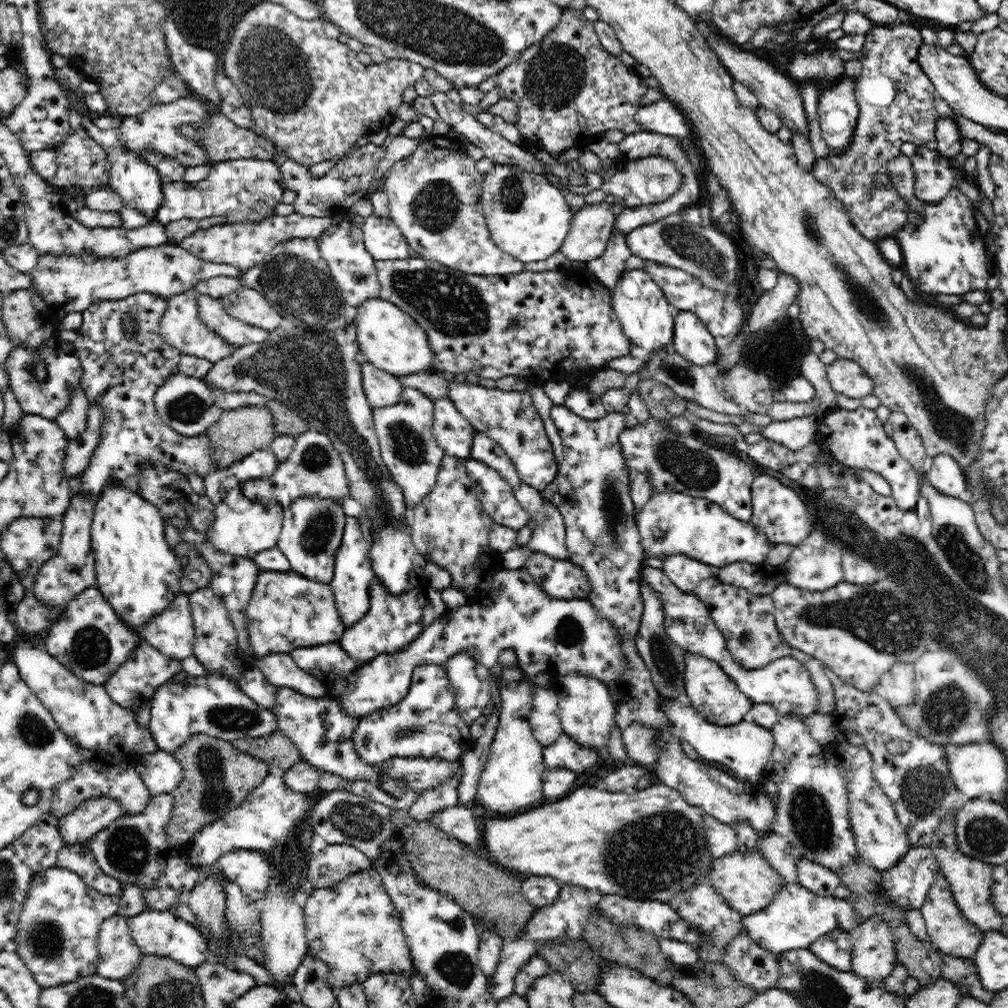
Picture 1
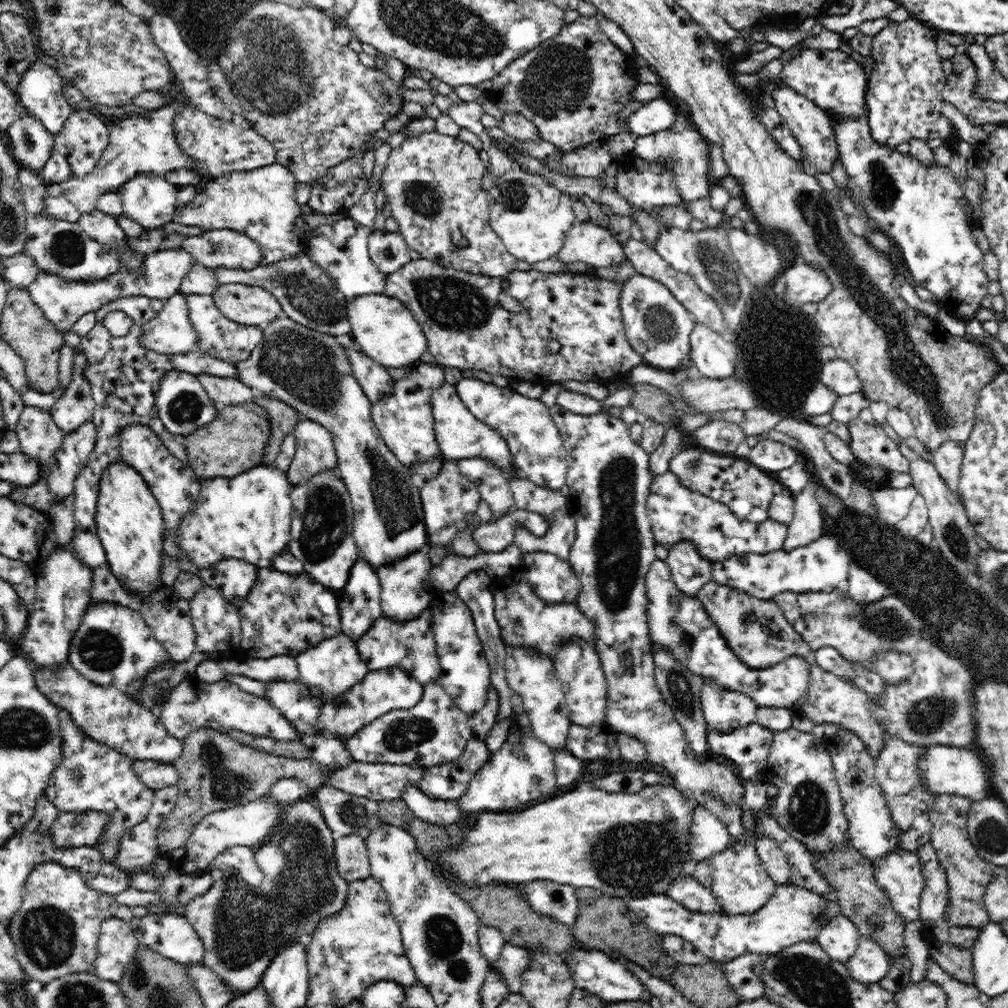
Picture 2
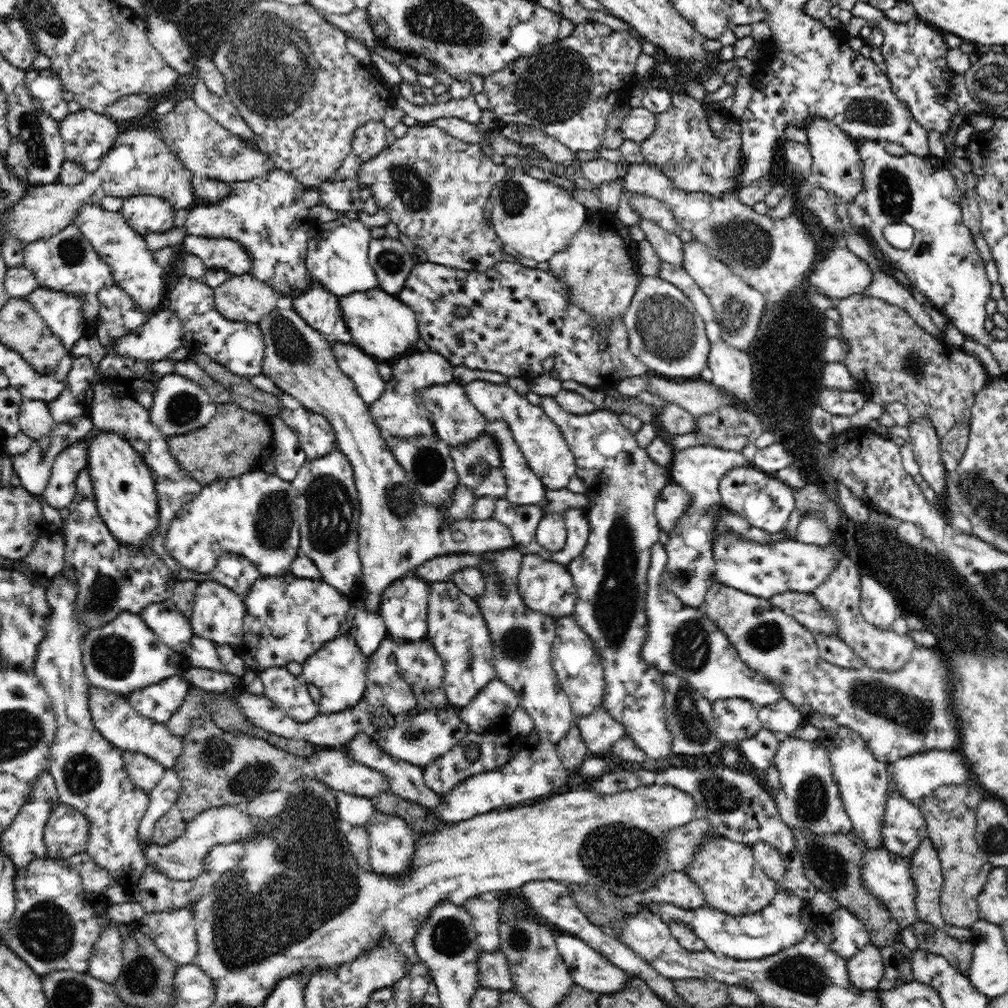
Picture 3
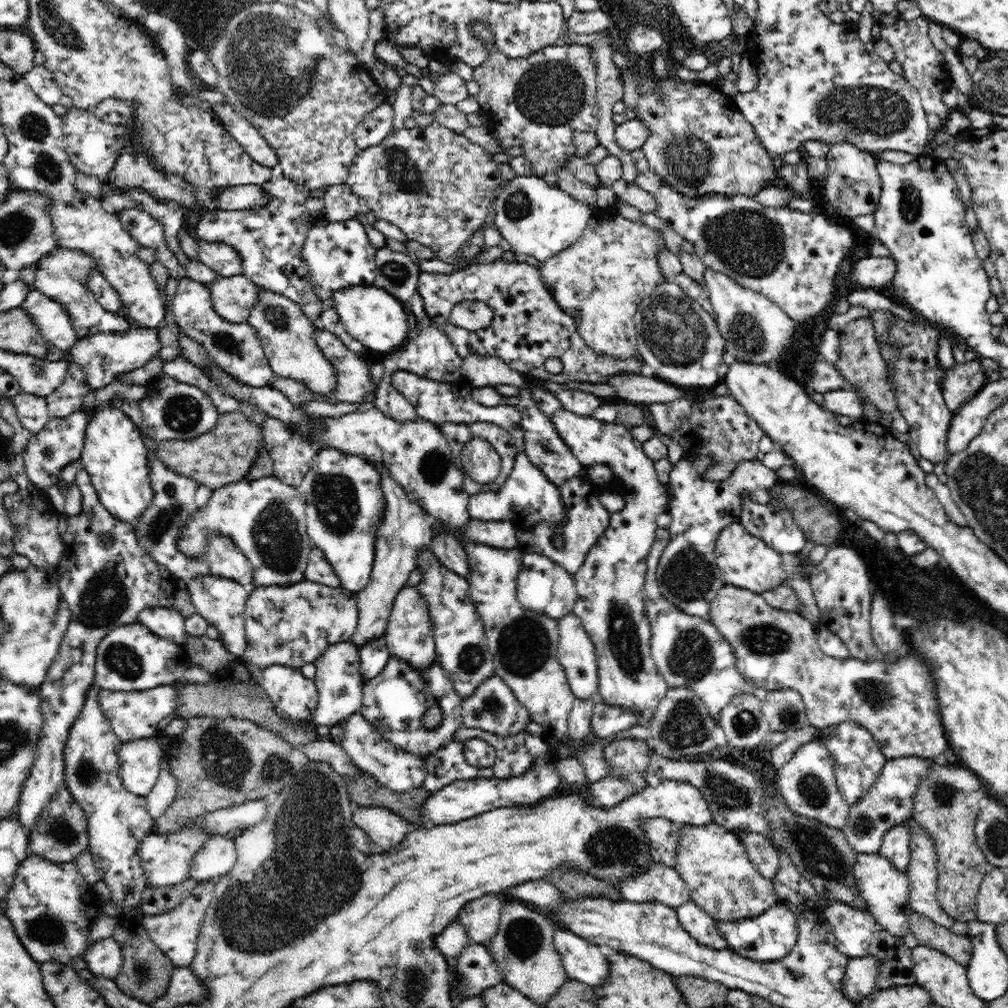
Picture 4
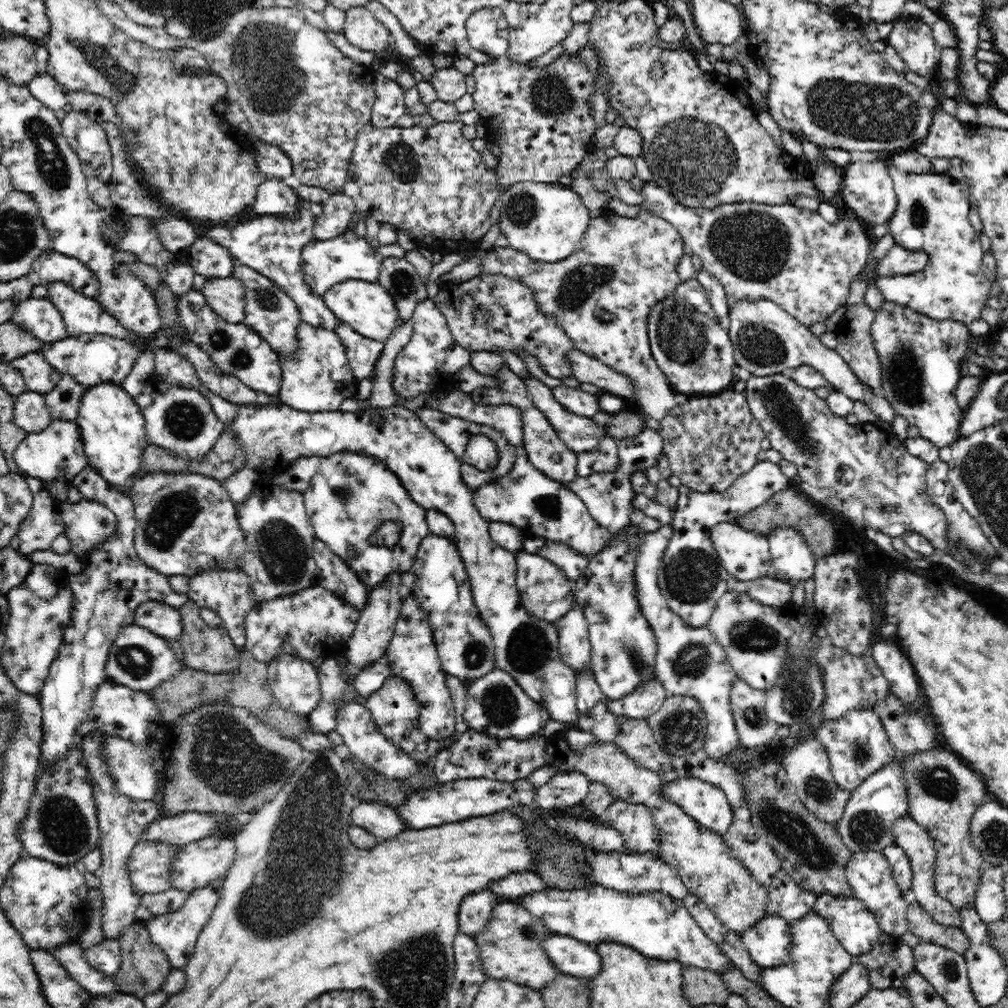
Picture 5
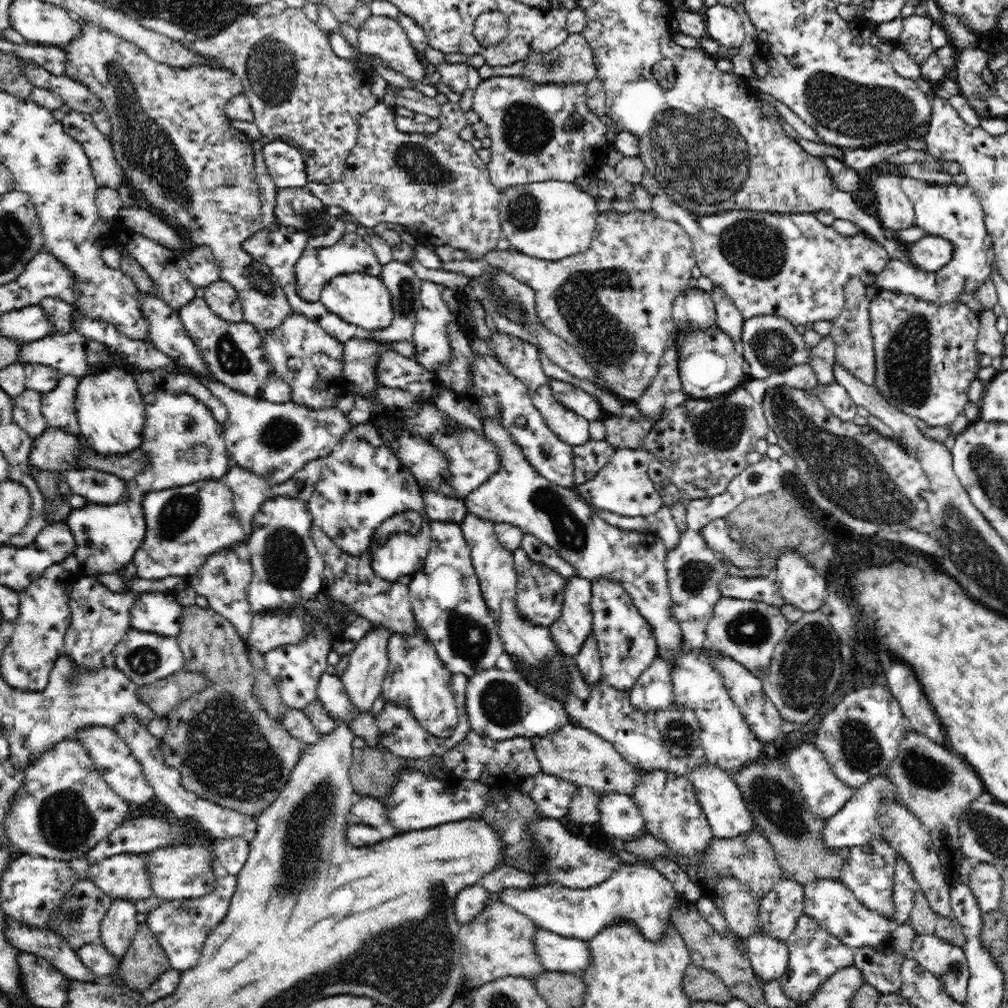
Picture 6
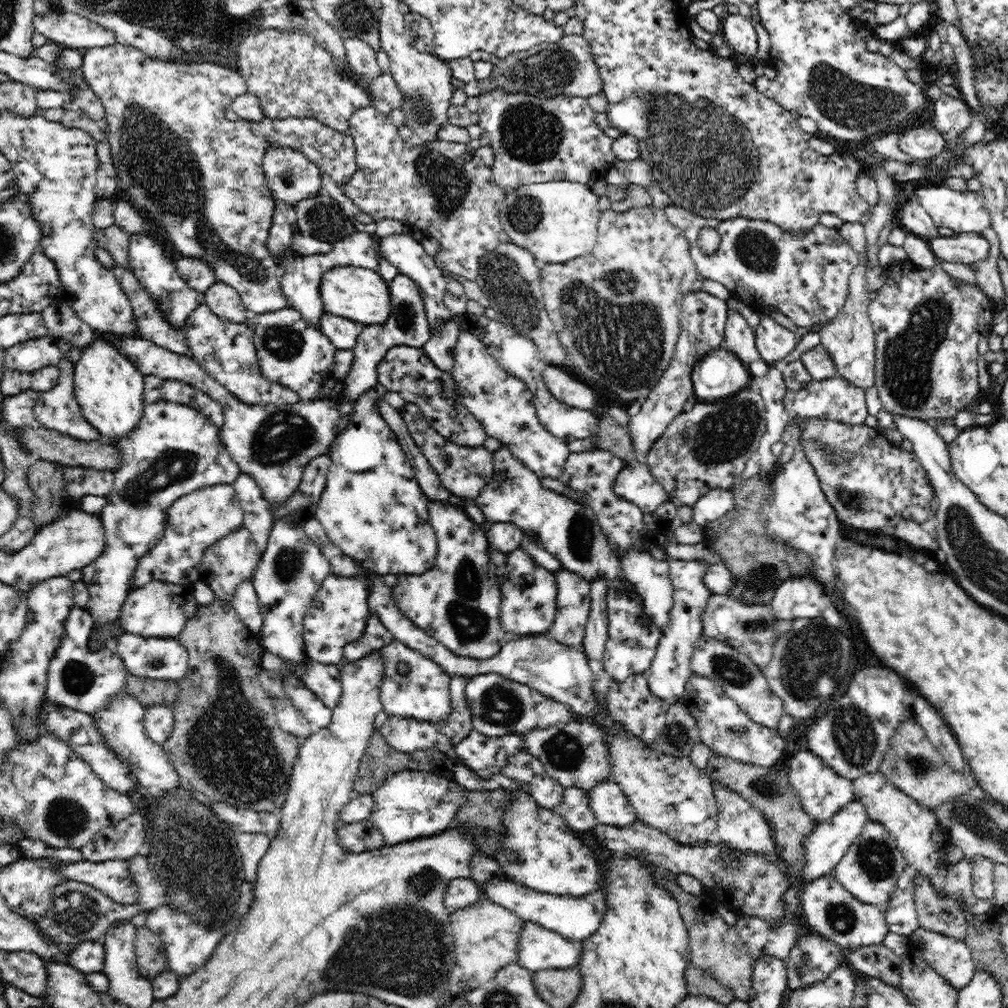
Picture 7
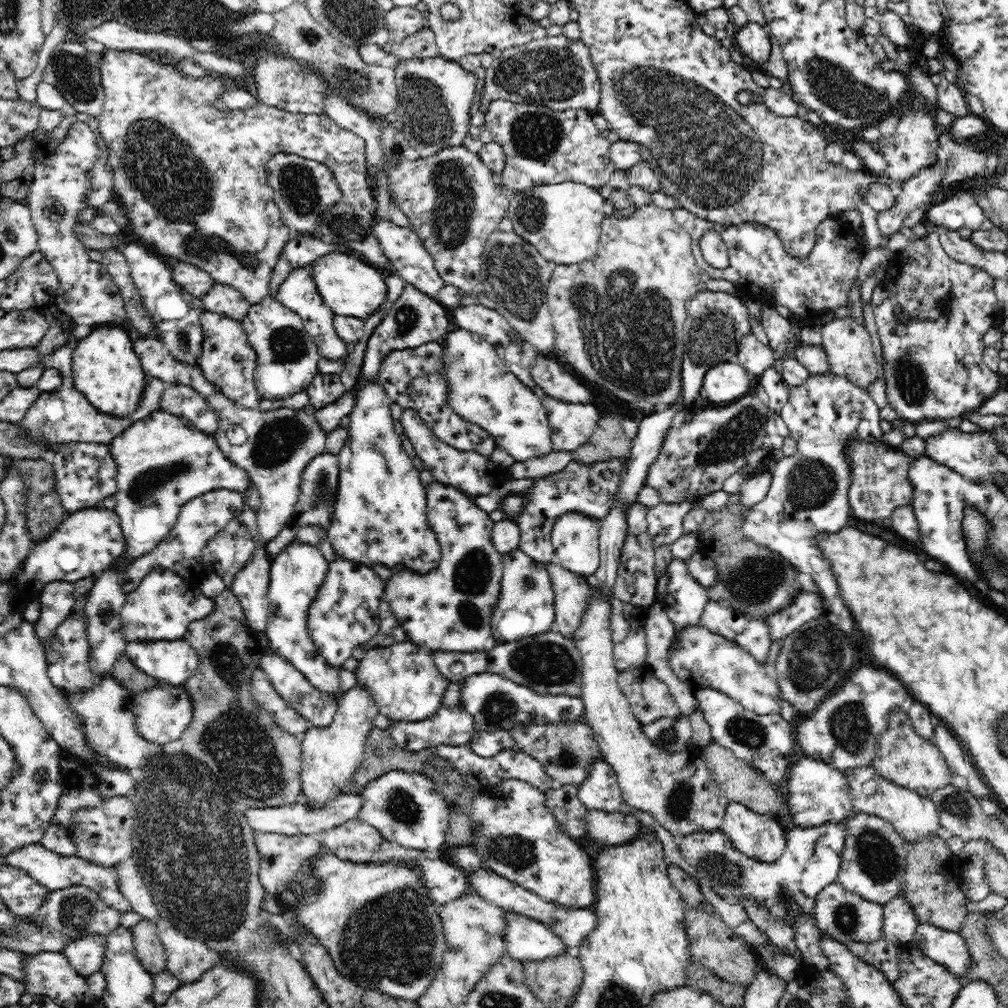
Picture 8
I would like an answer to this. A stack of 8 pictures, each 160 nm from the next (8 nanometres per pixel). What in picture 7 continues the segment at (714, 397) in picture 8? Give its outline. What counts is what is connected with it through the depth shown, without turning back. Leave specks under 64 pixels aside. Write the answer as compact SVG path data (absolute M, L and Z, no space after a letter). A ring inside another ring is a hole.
M723 346L711 350L694 366L691 372L694 396L708 402L724 398L747 388L750 371L732 351Z

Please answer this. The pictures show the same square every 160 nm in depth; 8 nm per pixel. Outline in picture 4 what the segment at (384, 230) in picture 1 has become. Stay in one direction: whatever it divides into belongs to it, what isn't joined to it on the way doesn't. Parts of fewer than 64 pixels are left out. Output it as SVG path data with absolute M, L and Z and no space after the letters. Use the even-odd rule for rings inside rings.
M390 248L377 249L374 285L388 291L404 304L416 294L421 270L405 253Z

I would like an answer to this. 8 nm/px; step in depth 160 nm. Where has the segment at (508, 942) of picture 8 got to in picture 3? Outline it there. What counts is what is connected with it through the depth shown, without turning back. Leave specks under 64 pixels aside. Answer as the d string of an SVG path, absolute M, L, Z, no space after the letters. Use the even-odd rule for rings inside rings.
M557 931L555 943L574 984L601 995L614 994L626 986L627 973L580 938Z

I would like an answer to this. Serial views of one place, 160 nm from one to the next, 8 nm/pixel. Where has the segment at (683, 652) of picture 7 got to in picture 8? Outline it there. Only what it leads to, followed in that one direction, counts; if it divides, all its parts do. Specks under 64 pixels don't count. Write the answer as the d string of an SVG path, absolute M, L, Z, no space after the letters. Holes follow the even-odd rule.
M672 560L667 572L669 578L663 609L674 625L675 636L678 636L688 626L699 626L709 596L707 588L688 573L686 562Z

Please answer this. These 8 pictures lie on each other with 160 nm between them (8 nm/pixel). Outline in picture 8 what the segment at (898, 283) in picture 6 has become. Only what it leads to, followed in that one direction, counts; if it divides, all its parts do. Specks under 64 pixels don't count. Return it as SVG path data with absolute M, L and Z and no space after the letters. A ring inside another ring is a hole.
M964 191L954 192L948 198L936 201L927 211L928 221L951 231L958 231L960 228L975 231L986 220L982 208Z

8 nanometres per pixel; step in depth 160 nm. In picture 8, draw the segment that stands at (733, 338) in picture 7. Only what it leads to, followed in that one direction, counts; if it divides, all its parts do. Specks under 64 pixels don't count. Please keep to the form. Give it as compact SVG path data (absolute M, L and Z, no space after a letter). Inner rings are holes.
M752 333L740 339L737 357L737 362L749 372L753 380L759 378L775 362L773 350L758 341Z

